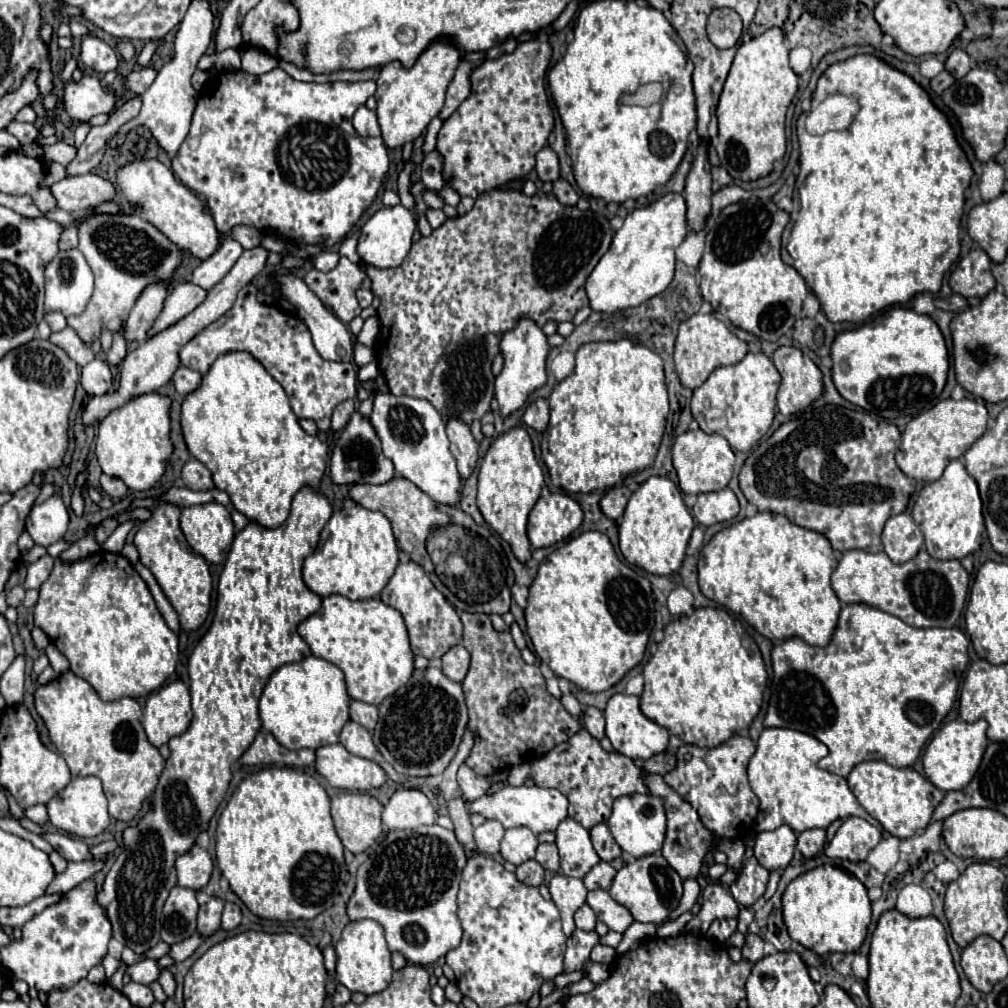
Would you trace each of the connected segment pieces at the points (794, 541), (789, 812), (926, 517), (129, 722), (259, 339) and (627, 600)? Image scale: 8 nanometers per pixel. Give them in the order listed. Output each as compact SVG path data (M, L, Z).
M758 512L756 516L734 522L712 536L712 540L702 548L697 574L699 588L706 598L742 616L762 636L770 640L798 636L812 646L826 646L834 634L840 612L840 600L830 586L834 566L834 550L820 532L796 526L782 514Z
M764 728L764 732L758 738L756 744L756 752L748 764L748 780L750 786L754 790L754 794L760 800L760 810L756 816L756 830L776 830L782 824L788 824L796 834L810 830L810 828L828 828L834 820L844 820L848 816L860 816L864 820L868 820L874 826L880 826L856 800L856 796L850 792L846 780L842 776L836 776L832 772L826 772L822 768L816 766L816 762L820 758L824 758L828 754L828 748L818 742L818 738L798 732L798 730L790 730L790 728Z
M952 460L946 466L942 478L922 488L920 496L912 506L912 518L924 534L928 554L938 560L950 560L950 558L960 560L976 552L982 544L982 534L986 532L978 484L966 472L960 460Z
M66 672L52 680L46 686L36 690L36 710L44 718L46 728L50 732L52 742L56 744L58 752L64 756L72 776L98 776L104 784L104 794L108 798L108 812L112 818L130 822L144 804L150 804L152 794L158 786L160 774L164 770L164 758L160 756L156 746L150 746L144 728L140 724L142 708L134 698L122 698L114 702L104 702L98 698L96 690L82 678L72 672Z
M246 284L232 308L218 320L202 328L188 344L180 350L180 362L200 374L206 374L212 362L232 350L246 350L258 358L268 374L278 380L290 398L290 406L298 418L310 418L320 430L330 428L332 410L348 400L356 398L356 368L350 362L326 362L314 348L310 330L302 318L284 312L278 306L258 302L258 288Z
M590 530L590 532L582 532L580 536L576 538L570 538L568 542L564 542L560 548L556 548L552 554L548 554L540 566L538 566L538 574L530 586L530 596L528 596L528 606L526 606L526 628L528 628L528 636L534 644L534 652L536 656L540 658L540 662L548 664L550 670L560 676L560 678L566 678L570 680L572 684L576 684L578 688L586 690L586 692L604 692L608 690L610 686L614 686L618 680L622 680L622 676L632 670L642 658L644 658L644 650L646 650L646 642L648 642L648 636L652 632L652 626L654 626L654 594L650 590L650 582L646 576L640 576L636 570L632 570L630 566L622 564L620 558L616 556L614 552L614 546L610 544L608 536L602 534L602 532L596 532L596 530Z

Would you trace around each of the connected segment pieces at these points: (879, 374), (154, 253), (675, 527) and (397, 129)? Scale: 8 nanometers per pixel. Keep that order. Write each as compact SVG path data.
M890 308L870 322L840 332L832 342L832 380L848 402L884 420L914 416L936 404L946 376L948 350L936 322L910 308Z
M138 214L82 216L78 218L78 236L80 250L96 276L96 286L88 308L78 316L70 316L68 326L72 326L80 338L90 344L94 336L100 336L102 324L108 326L110 332L118 330L118 326L122 326L122 322L128 318L144 286L172 276L180 264L182 252L160 230L156 230L150 222L144 222Z
M652 476L630 496L620 522L620 550L624 558L644 568L650 574L666 576L682 566L684 552L694 528L694 518L690 516L682 492L678 486L662 476Z
M438 38L434 40L416 60L412 68L402 66L402 62L394 60L386 64L378 78L376 78L376 114L378 122L382 128L382 140L386 142L388 148L402 146L410 140L416 140L430 124L434 116L444 106L444 96L446 96L446 86L454 78L454 72L462 60L462 52L448 40L448 38Z

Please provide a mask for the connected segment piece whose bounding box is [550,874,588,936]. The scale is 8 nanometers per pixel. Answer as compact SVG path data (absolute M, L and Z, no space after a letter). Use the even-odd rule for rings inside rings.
M556 874L550 880L550 894L554 904L558 906L562 914L562 924L564 924L564 934L570 936L574 932L574 912L586 902L588 890L584 888L580 878L570 878L564 874Z

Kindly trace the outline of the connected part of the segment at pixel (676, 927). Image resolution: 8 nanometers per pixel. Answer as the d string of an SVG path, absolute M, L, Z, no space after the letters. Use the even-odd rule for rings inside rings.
M684 912L678 920L670 922L670 924L668 924L668 928L660 928L660 930L658 930L658 936L662 936L662 938L678 936L678 934L682 934L682 932L684 932L684 926L686 926L690 920L692 920L692 912Z

